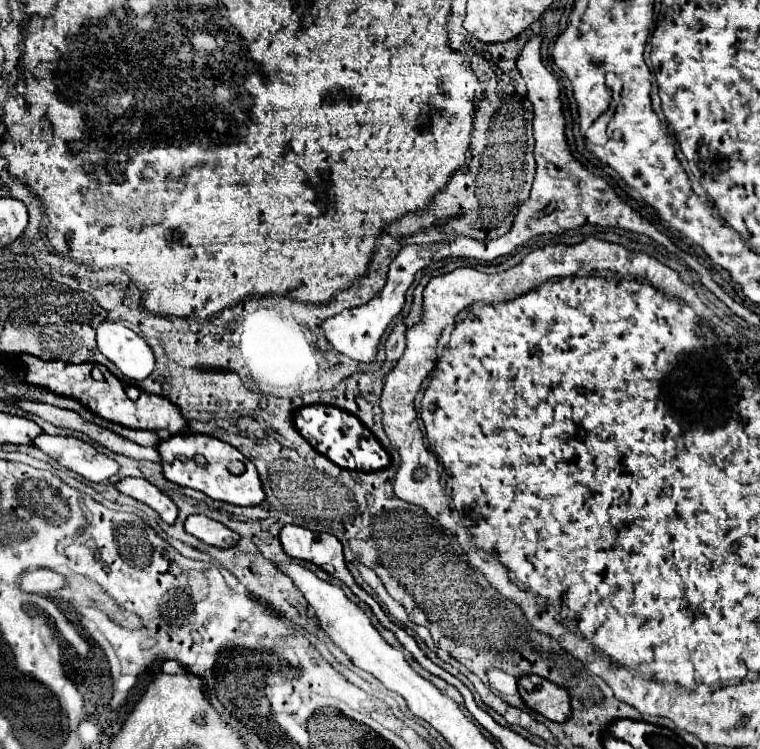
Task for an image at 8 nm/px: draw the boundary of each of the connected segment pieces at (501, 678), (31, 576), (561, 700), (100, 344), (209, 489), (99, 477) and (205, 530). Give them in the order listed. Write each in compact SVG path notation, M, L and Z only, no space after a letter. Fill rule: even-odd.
M489 668L487 670L489 686L499 692L499 694L517 694L517 678L499 670L499 668Z
M31 570L21 578L21 590L25 592L55 592L65 586L65 578L53 570Z
M539 676L519 678L519 694L527 708L543 714L549 720L565 722L571 714L571 698L565 688Z
M103 322L97 328L97 348L127 380L141 382L155 368L155 356L147 342L123 324Z
M193 432L173 434L157 444L157 452L161 454L161 470L169 482L199 490L213 500L221 500L235 506L255 506L265 500L263 484L257 476L255 466L227 442ZM195 456L203 456L207 464L199 466L195 462Z
M43 432L33 438L33 446L43 450L67 470L73 470L87 482L109 480L119 470L119 464L115 460L103 456L91 444L73 436L49 436Z
M189 516L185 520L185 530L191 536L199 538L201 542L217 548L229 548L239 540L239 536L233 530L229 530L221 522L215 522L207 516Z

